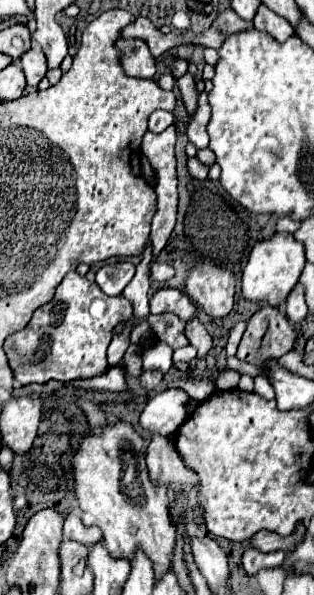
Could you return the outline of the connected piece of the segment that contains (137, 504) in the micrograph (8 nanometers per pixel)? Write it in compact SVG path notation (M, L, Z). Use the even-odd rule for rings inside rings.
M122 421L104 429L102 435L90 433L80 441L80 449L74 453L72 465L76 497L84 515L82 519L76 515L66 517L64 539L78 541L86 547L92 547L104 539L104 545L114 559L134 559L132 555L136 549L142 549L152 561L154 577L162 579L170 569L176 527L172 525L174 521L168 513L166 489L156 487L148 479L144 451L142 437ZM92 525L98 525L102 531Z

